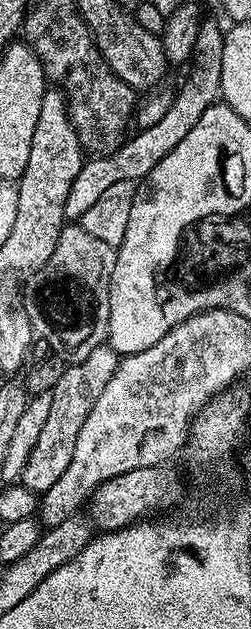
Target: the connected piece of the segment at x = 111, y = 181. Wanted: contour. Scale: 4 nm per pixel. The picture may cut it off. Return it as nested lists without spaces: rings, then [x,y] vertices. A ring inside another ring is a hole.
[[[209,18],[204,19],[198,30],[196,44],[189,62],[187,83],[179,90],[177,96],[168,103],[163,119],[151,127],[142,127],[135,136],[126,139],[113,153],[92,157],[84,164],[71,183],[69,198],[66,199],[65,218],[71,222],[80,221],[85,212],[101,198],[103,192],[113,185],[127,180],[139,180],[150,177],[161,160],[176,148],[177,143],[192,130],[201,118],[201,114],[220,97],[221,62],[224,56],[224,29]]]

